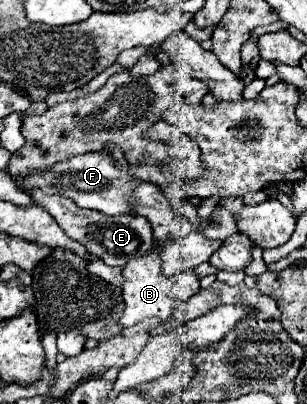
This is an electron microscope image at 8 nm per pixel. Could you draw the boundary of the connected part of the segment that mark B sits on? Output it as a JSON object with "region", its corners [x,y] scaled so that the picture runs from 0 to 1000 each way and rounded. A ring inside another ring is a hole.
{"region":[[[508,619],[476,629],[476,634],[450,634],[443,644],[423,644],[404,658],[397,678],[410,688],[397,703],[397,733],[410,748],[410,767],[404,767],[404,782],[391,787],[391,802],[404,812],[417,812],[469,787],[489,787],[489,782],[508,782],[521,792],[547,792],[560,777],[560,762],[573,752],[625,738],[651,718],[651,693],[632,678],[632,668],[599,668],[599,673],[567,678],[567,683],[534,683],[521,629]]]}

